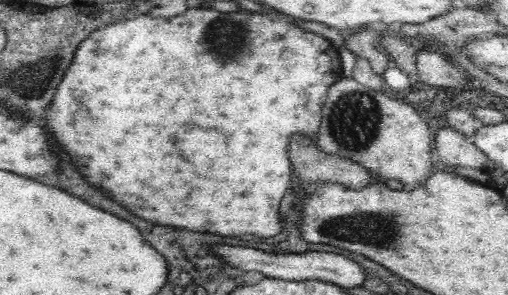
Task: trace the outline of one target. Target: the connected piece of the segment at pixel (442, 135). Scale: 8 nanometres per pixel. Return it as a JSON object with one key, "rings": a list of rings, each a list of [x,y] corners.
{"rings":[[[449,126],[440,128],[435,138],[435,149],[440,161],[447,167],[484,169],[488,156],[476,147],[472,138],[466,138]]]}

